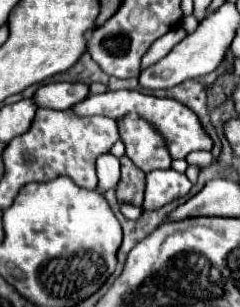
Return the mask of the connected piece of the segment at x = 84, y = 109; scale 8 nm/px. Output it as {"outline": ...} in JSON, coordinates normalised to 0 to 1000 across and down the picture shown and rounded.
{"outline":[[[508,290],[508,296],[442,296],[425,309],[367,309],[358,322],[325,329],[325,342],[300,342],[292,362],[317,368],[325,381],[433,375],[458,388],[525,381],[525,368],[575,368],[575,381],[608,381],[608,394],[642,394],[642,420],[675,433],[675,453],[692,459],[692,479],[708,485],[717,518],[758,518],[792,492],[817,492],[817,485],[858,485],[858,492],[883,485],[883,453],[850,433],[825,381],[783,349],[767,349],[758,336],[725,322],[667,322],[667,316],[600,309],[583,296]]]}

